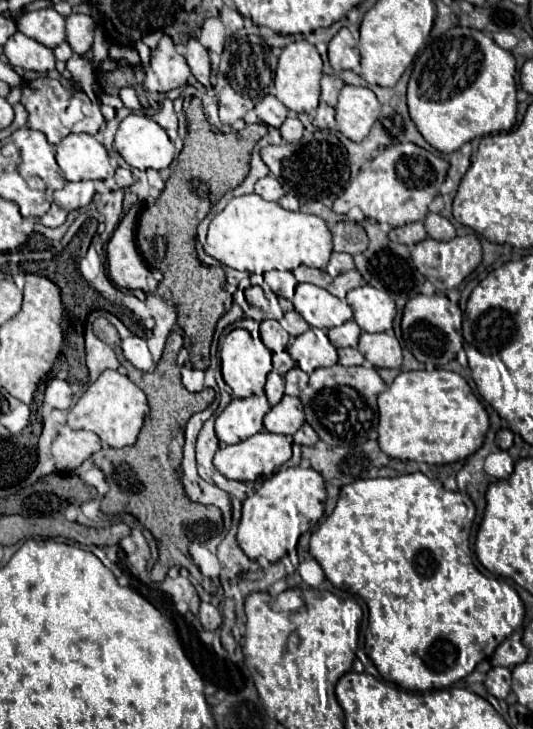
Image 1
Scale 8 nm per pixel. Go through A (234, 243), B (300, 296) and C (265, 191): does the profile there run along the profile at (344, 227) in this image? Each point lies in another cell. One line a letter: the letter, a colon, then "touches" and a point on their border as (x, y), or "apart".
A: touches (331, 239)
B: apart
C: apart

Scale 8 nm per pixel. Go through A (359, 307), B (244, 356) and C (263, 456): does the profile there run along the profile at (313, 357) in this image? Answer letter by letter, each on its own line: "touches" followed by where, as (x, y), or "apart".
A: apart
B: apart
C: apart

